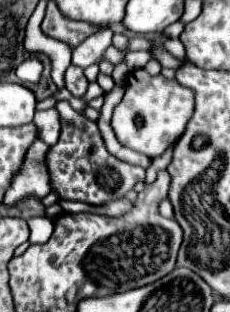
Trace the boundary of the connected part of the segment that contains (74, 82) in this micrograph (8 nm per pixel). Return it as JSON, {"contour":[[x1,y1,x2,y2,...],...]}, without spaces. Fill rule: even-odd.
{"contour":[[71,65,71,67,65,71,65,87,69,89,69,93,71,93,73,97,83,97,85,91,87,91,87,85,89,85,89,81,85,79,81,67]]}

